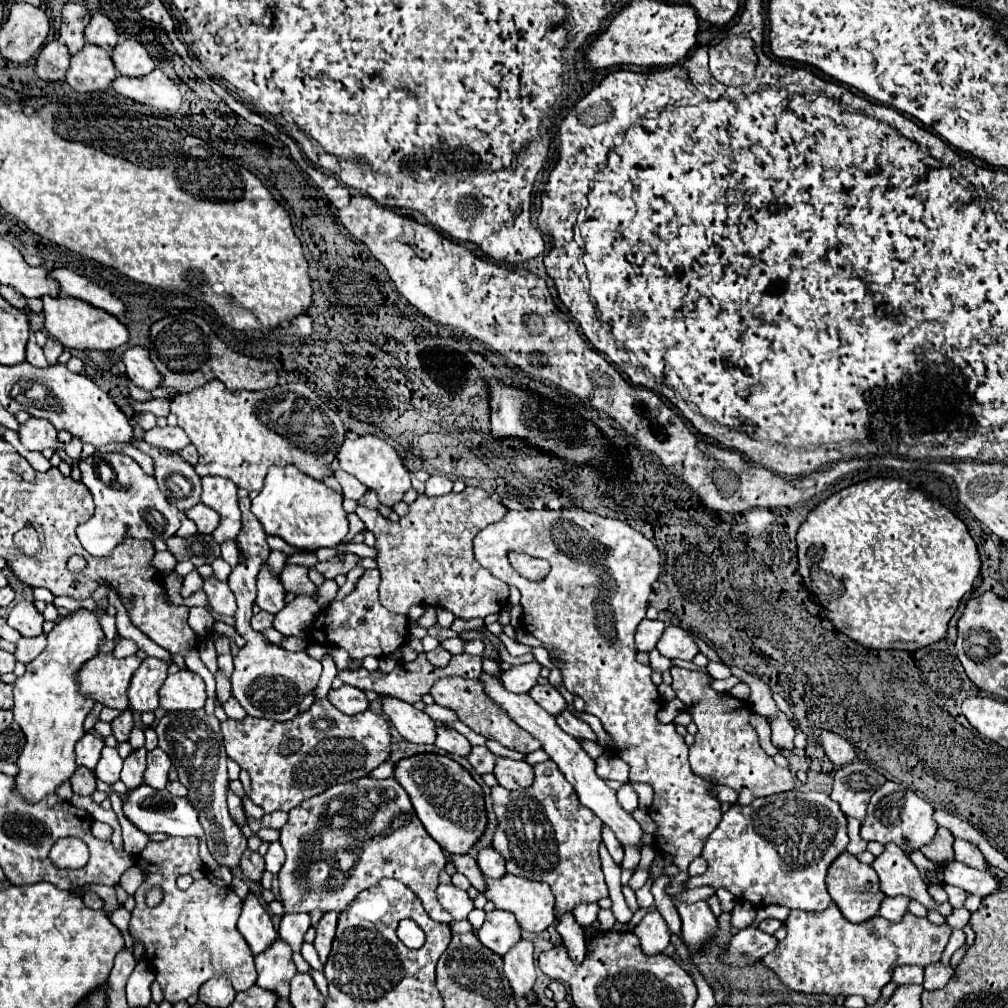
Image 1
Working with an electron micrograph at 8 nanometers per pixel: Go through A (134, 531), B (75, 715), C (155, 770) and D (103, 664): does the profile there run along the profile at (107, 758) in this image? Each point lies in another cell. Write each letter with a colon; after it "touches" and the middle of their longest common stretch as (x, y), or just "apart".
A: apart
B: apart
C: apart
D: apart

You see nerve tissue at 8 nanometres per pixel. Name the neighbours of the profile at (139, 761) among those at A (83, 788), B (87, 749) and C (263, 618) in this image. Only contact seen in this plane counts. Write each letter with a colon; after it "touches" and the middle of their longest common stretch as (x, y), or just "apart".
A: apart
B: apart
C: apart

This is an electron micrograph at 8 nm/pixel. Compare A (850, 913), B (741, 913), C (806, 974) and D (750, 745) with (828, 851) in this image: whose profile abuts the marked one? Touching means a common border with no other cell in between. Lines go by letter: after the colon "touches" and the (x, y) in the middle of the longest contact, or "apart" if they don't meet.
A: touches (826, 874)
B: touches (749, 902)
C: touches (811, 911)
D: touches (764, 796)

